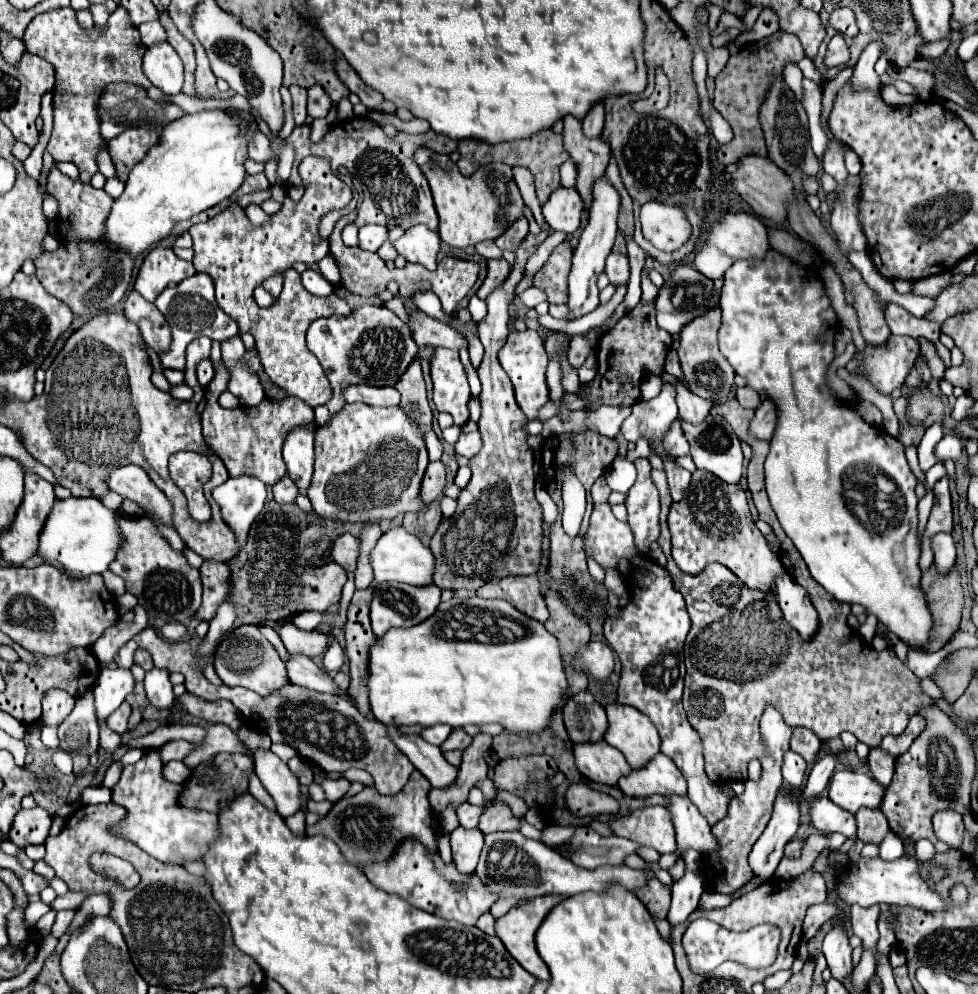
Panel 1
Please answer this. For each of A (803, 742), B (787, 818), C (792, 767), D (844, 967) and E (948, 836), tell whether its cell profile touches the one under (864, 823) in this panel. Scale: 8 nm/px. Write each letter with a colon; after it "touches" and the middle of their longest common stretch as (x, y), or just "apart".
A: apart
B: apart
C: apart
D: apart
E: apart

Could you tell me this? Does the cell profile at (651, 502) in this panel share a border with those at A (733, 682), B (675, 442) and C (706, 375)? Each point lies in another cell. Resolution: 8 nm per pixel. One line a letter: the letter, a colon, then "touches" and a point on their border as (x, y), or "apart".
A: touches (659, 503)
B: apart
C: apart

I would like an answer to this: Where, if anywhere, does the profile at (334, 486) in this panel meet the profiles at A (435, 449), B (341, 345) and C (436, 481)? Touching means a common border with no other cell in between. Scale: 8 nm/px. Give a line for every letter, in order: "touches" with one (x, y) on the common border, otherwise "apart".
A: touches (426, 447)
B: touches (332, 416)
C: touches (420, 485)

